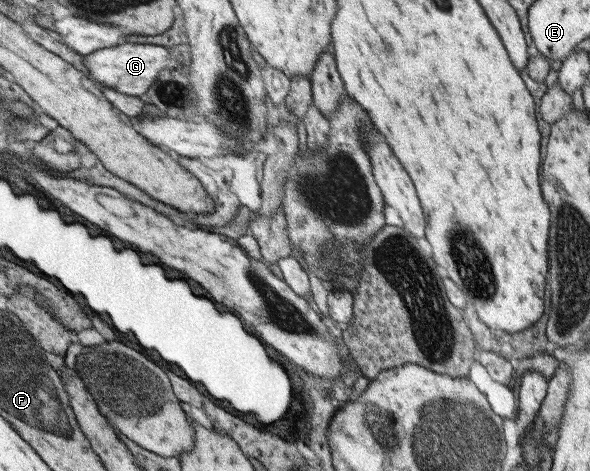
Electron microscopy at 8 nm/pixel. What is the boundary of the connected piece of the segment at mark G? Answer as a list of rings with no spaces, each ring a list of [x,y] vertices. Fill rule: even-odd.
[[[123,42],[115,47],[92,51],[85,56],[83,63],[88,67],[85,73],[96,83],[105,84],[105,87],[110,87],[122,94],[141,97],[157,79],[159,71],[174,64],[172,60],[170,61],[170,55],[165,46]]]

